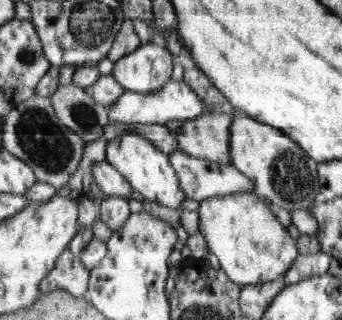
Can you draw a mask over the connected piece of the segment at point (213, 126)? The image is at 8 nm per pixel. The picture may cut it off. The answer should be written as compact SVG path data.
M209 112L184 121L175 130L178 150L201 160L232 165L231 130L234 113Z

